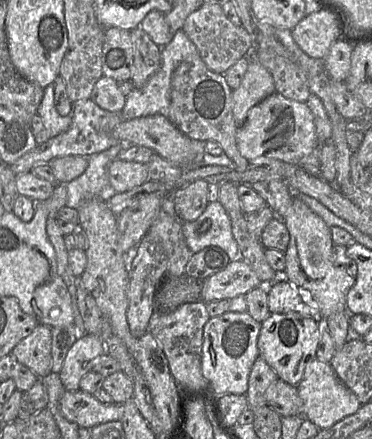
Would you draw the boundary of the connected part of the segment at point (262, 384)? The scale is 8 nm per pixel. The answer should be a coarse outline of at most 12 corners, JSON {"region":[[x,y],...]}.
{"region":[[258,356],[245,393],[248,408],[267,405],[267,388],[278,379]]}

